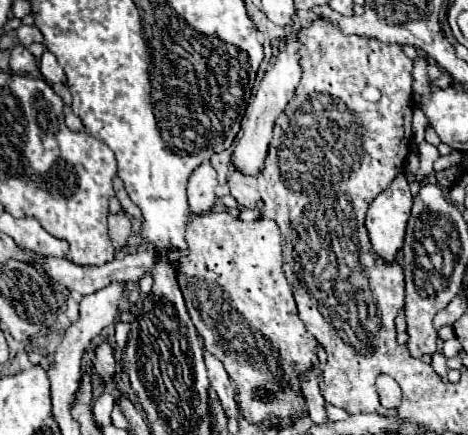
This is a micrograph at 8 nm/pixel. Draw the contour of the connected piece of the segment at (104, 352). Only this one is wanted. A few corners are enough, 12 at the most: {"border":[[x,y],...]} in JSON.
{"border":[[108,342],[96,348],[94,368],[104,382],[116,376],[116,358]]}

